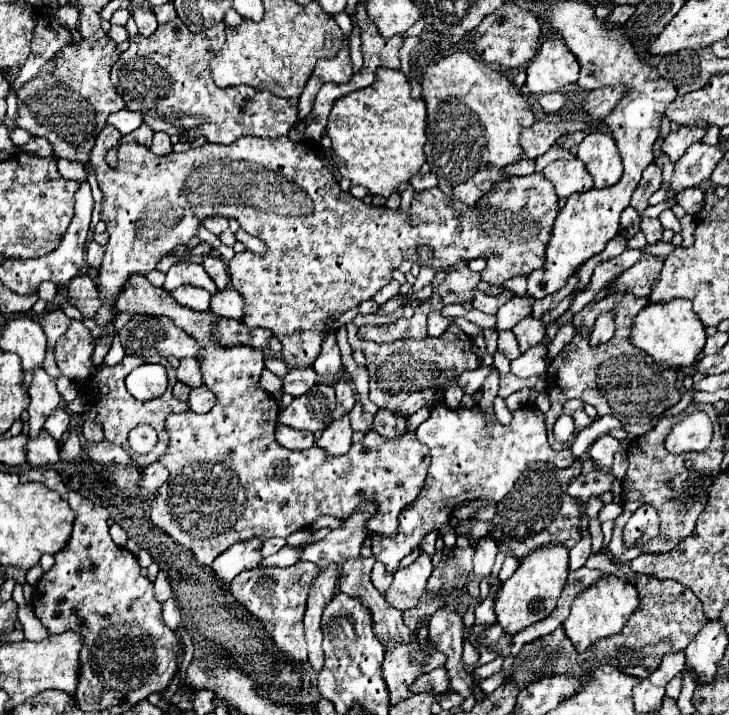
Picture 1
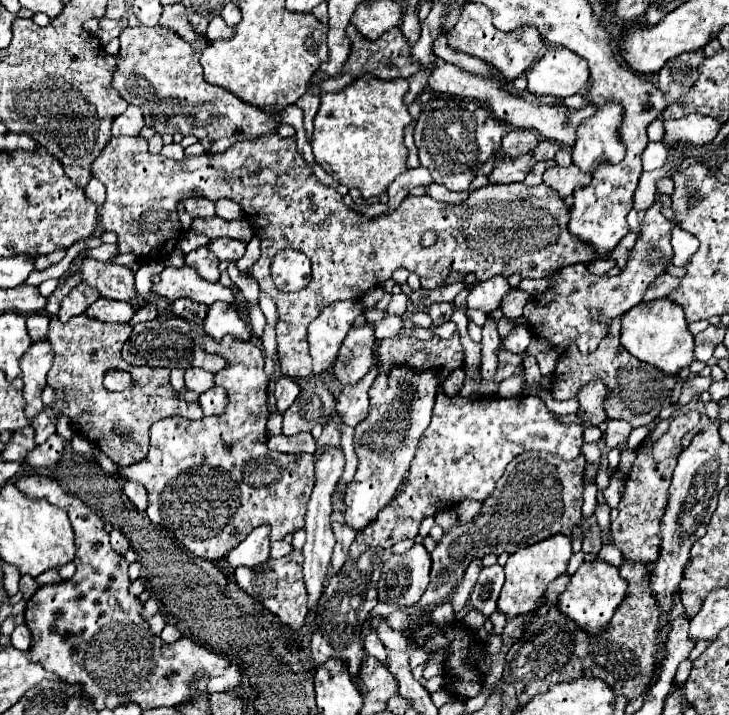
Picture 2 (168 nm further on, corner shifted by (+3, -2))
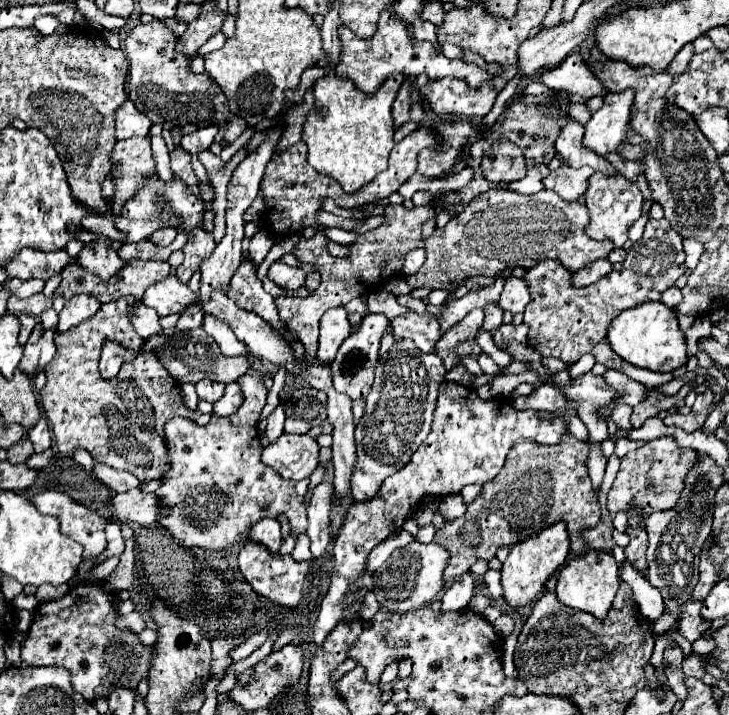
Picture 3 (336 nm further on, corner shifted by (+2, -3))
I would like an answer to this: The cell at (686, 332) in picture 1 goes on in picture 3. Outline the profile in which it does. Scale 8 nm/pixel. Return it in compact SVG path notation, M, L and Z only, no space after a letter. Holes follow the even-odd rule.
M659 301L643 303L643 305L637 305L637 307L631 307L619 313L619 317L615 317L609 325L607 341L621 359L641 369L671 373L687 361L685 335L679 329L677 315L673 309L669 309L667 305Z

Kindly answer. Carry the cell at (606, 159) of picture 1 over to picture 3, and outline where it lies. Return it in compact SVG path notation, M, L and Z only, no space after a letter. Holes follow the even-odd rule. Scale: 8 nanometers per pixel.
M625 89L621 93L607 93L603 107L593 113L589 123L585 125L583 145L597 155L605 155L617 151L617 147L625 141L629 131L629 115L633 105L635 91Z

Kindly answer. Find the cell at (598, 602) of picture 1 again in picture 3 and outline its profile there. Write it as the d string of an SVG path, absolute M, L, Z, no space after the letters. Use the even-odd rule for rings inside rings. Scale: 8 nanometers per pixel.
M587 551L579 557L573 557L563 565L559 571L559 581L557 581L557 599L573 609L591 613L597 619L605 619L615 593L619 589L619 577L617 577L617 563L607 551Z

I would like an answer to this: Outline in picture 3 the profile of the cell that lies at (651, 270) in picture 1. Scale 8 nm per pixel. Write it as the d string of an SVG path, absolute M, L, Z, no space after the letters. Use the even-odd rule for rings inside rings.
M671 287L671 289L667 289L667 291L663 293L663 299L661 299L661 301L667 303L669 307L677 307L677 305L683 301L679 287Z

